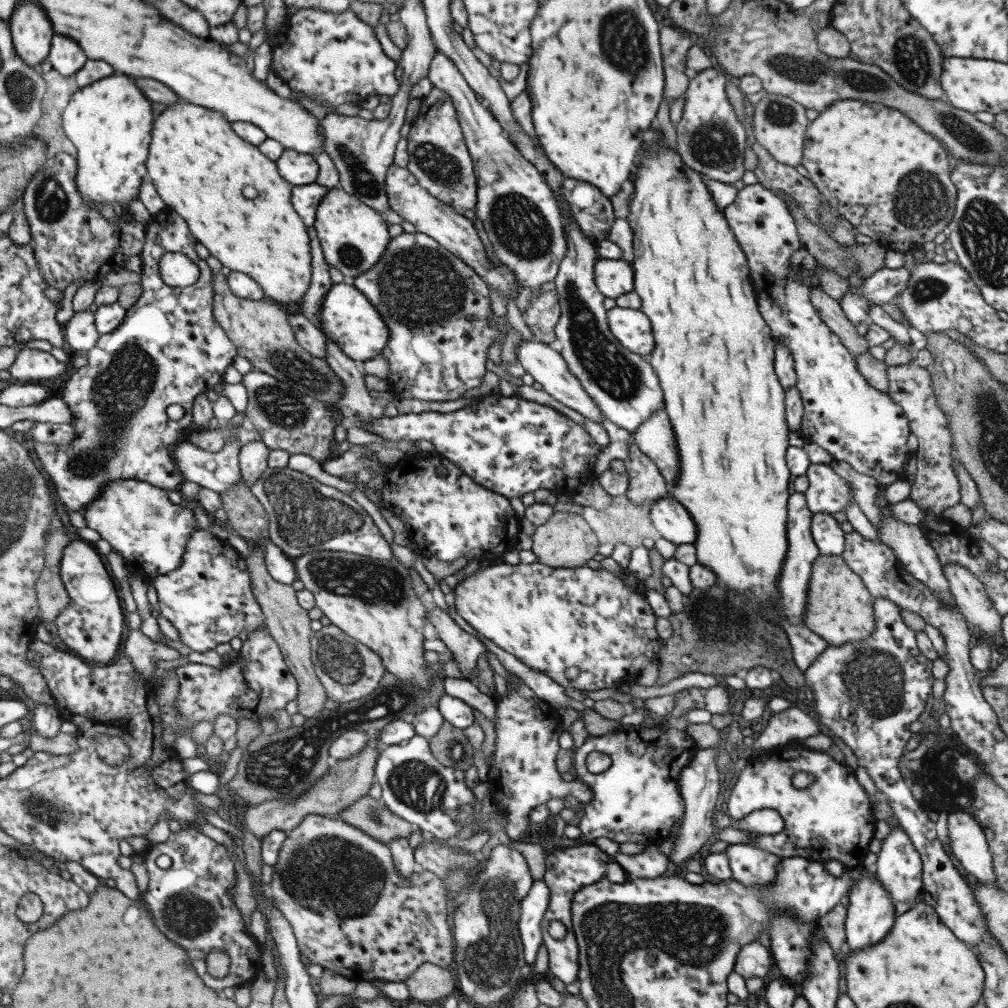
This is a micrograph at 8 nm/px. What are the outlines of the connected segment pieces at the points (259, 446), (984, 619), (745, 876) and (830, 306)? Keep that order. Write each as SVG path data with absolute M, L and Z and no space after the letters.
M250 440L238 450L238 467L241 480L247 484L254 484L260 479L263 471L266 469L266 458L268 457L268 448L261 440Z
M945 563L942 573L965 622L970 627L979 628L982 636L987 636L987 639L1000 634L1002 617L993 609L993 604L985 595L983 583L957 563Z
M731 844L724 849L732 879L748 887L770 885L775 878L775 865L783 858L755 848L752 844Z
M816 286L810 288L809 302L825 326L839 337L851 355L855 356L868 350L866 340L857 335L854 326L845 318L838 301L830 298L819 286Z

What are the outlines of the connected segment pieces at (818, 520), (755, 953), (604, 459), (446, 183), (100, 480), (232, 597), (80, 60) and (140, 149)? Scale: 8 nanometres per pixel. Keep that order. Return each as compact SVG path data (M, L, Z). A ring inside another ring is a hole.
M812 513L810 533L819 555L840 555L844 547L844 533L830 514Z
M759 941L748 942L737 953L733 972L745 978L763 977L774 965L772 954Z
M607 419L598 422L605 430L608 436L608 443L599 453L596 454L594 469L592 470L594 478L598 477L609 467L611 460L628 460L628 448L632 440L632 433L619 428L616 424Z
M432 87L420 100L416 119L410 122L405 138L408 162L405 168L433 198L450 206L457 214L473 209L476 203L476 178L466 150L456 112L449 95Z
M163 208L161 211L150 217L149 221L145 224L144 231L144 244L141 253L138 255L142 262L142 269L138 281L140 284L140 297L135 301L135 304L132 304L126 309L123 320L117 328L114 328L109 334L101 334L96 343L89 350L83 352L87 356L87 363L84 367L77 368L77 370L71 374L69 380L65 382L63 391L61 392L61 398L72 414L71 425L73 425L73 428L78 432L78 437L75 440L72 440L71 444L67 445L59 446L57 444L43 444L37 442L33 447L33 452L35 452L37 460L41 462L43 470L45 470L47 476L49 476L49 482L53 484L54 493L67 510L82 512L82 508L100 493L101 487L115 479L132 478L141 482L145 481L147 484L152 484L163 490L173 490L174 488L177 488L177 484L182 484L183 477L176 469L174 459L170 455L169 450L171 450L175 444L181 442L183 434L192 427L191 407L195 396L197 396L197 394L207 393L215 388L215 386L219 385L220 382L223 381L225 368L232 364L232 358L236 355L235 346L233 346L233 343L227 338L227 335L223 332L219 323L214 319L214 314L212 312L212 302L214 297L211 284L212 272L209 267L207 267L205 261L197 257L194 250L196 241L195 238L193 238L193 235L189 233L186 222L174 210ZM165 252L177 252L185 255L189 260L192 260L193 264L196 264L196 267L198 268L198 279L189 286L167 286L161 280L158 271L159 257L165 254ZM171 404L177 404L177 406L183 408L183 415L181 418L173 422L165 415L165 408L171 406Z
M198 524L186 538L179 566L170 573L156 577L150 583L157 594L158 612L177 630L181 644L191 651L203 653L213 650L219 644L229 643L231 638L237 637L242 630L255 631L264 626L261 609L251 593L251 579L246 571L243 557L227 543L224 537L212 535Z
M54 34L46 59L49 61L49 66L61 76L71 76L84 65L87 58L74 40L68 36Z
M113 73L109 76L100 78L99 80L94 80L91 84L87 86L78 88L69 98L63 114L61 115L63 133L67 136L67 139L71 141L73 147L76 150L75 162L77 164L77 171L75 171L75 188L79 191L80 197L90 206L90 209L97 209L101 202L109 202L111 205L114 202L123 202L128 204L129 200L137 198L138 189L143 184L147 182L145 172L145 161L147 161L147 147L149 147L149 141L151 141L151 122L153 122L153 114L151 114L151 106L149 106L149 101L145 99L140 88L134 83L133 79L130 79L128 75L121 75Z

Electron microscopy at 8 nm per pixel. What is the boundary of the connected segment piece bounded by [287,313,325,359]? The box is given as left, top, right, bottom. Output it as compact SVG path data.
M288 314L287 320L297 344L311 356L323 359L325 356L325 336L323 332L313 326L303 315Z

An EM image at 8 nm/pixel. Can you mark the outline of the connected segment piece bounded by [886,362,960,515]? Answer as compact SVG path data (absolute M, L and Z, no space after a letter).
M907 362L897 366L887 366L886 376L886 394L902 408L910 433L918 440L917 448L913 451L916 469L913 482L910 484L909 499L919 508L940 515L945 508L951 508L960 503L960 492L956 474L951 468L952 460L955 459L951 431L948 429L943 411L935 402L931 374L915 362Z

